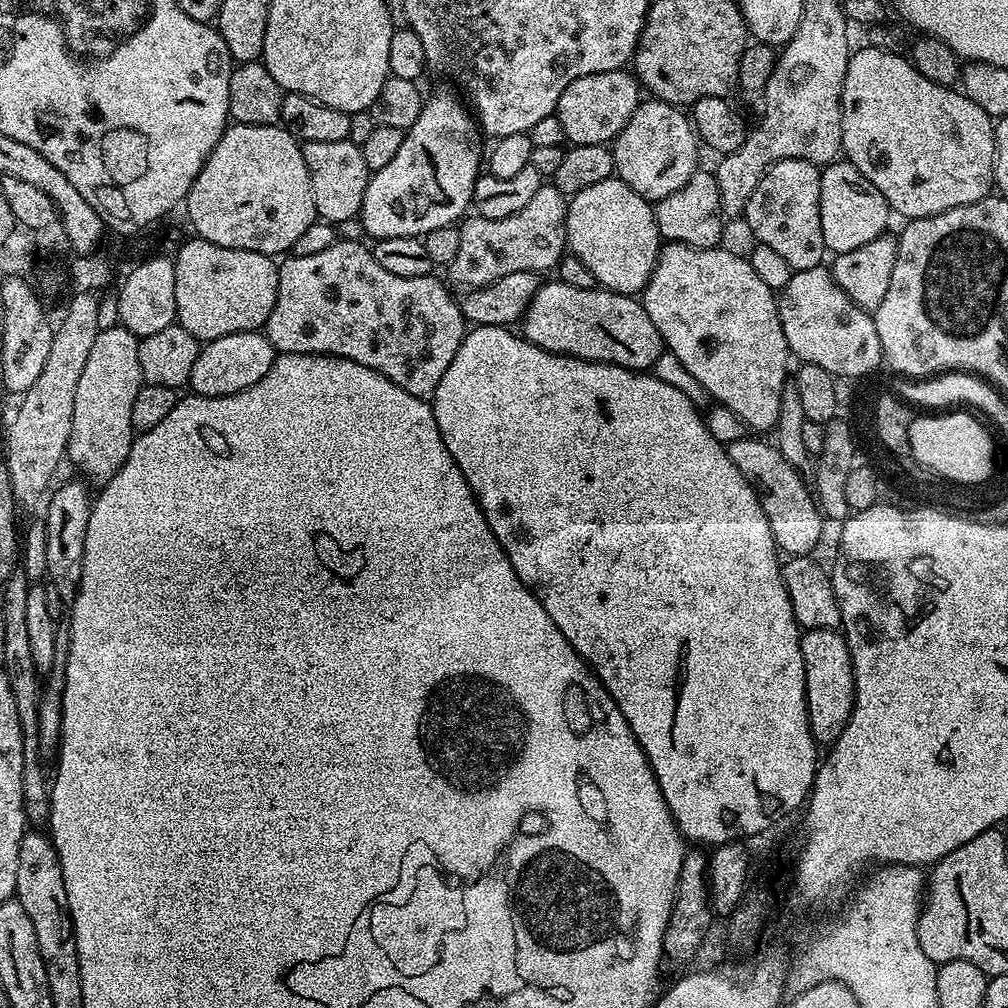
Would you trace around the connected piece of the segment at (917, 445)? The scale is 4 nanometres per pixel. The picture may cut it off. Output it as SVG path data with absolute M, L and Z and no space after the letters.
M934 414L920 415L910 426L910 456L916 459L919 467L931 464L931 468L938 468L959 480L979 480L985 476L989 468L988 440L972 420L964 416L947 416L947 420L939 420Z

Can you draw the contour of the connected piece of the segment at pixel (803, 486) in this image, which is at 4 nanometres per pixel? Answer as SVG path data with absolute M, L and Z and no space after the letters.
M752 434L738 438L738 442L727 444L728 457L738 470L752 484L758 495L760 505L766 514L766 522L770 522L770 530L776 539L776 547L785 557L812 556L824 536L826 517L820 511L813 489L803 480L801 469L790 466L786 458L782 458L775 443L764 441Z

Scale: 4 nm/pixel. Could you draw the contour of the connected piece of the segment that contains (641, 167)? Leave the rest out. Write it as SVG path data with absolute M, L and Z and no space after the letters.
M645 99L610 145L615 175L643 200L655 202L666 198L666 194L674 194L674 190L682 190L698 171L696 159L702 148L692 120L680 112L683 111L677 105L664 100Z

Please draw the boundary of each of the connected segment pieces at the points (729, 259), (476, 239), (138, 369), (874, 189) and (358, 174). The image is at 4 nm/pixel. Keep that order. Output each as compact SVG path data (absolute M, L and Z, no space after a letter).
M665 243L642 293L642 303L646 314L650 314L650 322L654 322L654 330L664 339L665 349L698 378L711 399L719 407L738 414L749 429L757 428L752 430L764 434L767 428L769 431L776 427L782 390L790 376L790 353L786 334L782 334L778 296L754 274L754 266L750 266L748 259L724 247L695 248Z
M544 182L541 183L538 194L534 194L534 198L530 198L530 202L526 202L518 214L510 214L510 218L469 215L459 225L458 258L454 258L454 262L446 268L446 272L452 275L451 283L461 284L461 289L464 290L485 288L487 284L498 282L498 278L506 278L506 274L544 274L547 273L547 268L555 269L560 259L566 255L567 213L568 200L557 190L555 184Z
M122 326L115 327L101 327L98 338L94 338L90 355L86 358L86 366L78 377L78 390L74 390L74 422L70 422L70 442L66 453L67 463L72 463L85 481L93 480L96 486L103 486L110 478L114 478L130 454L134 439L131 411L134 398L138 397L140 387L144 384L142 366L138 362L140 340L130 330Z
M833 162L820 174L820 217L822 218L822 238L829 253L839 254L858 250L866 242L885 235L889 231L890 209L882 190L866 178L853 164Z
M347 139L342 142L303 142L302 147L317 217L333 226L341 226L347 220L355 221L360 215L370 175L360 145Z

